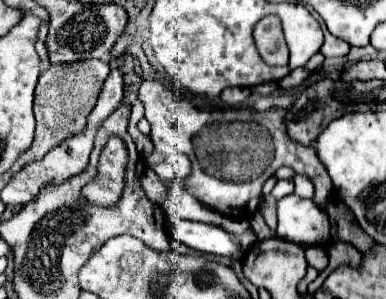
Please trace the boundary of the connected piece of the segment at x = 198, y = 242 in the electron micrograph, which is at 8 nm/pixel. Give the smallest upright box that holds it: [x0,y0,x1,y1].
[167,217,244,257]

